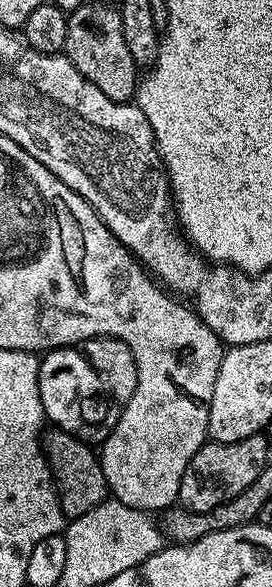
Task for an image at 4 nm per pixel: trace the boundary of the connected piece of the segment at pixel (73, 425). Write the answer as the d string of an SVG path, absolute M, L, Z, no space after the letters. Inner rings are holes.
M77 347L49 349L38 362L38 385L42 411L53 427L91 446L101 446L106 441L116 419L115 413L110 413L112 401L100 378Z

